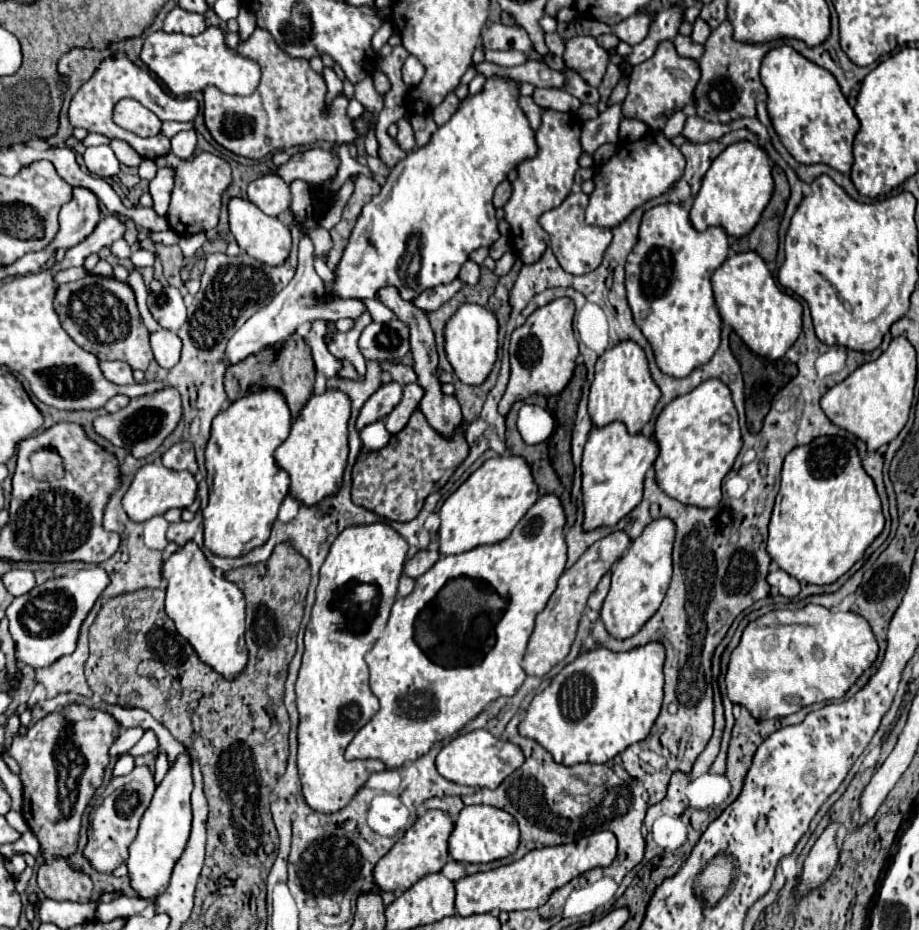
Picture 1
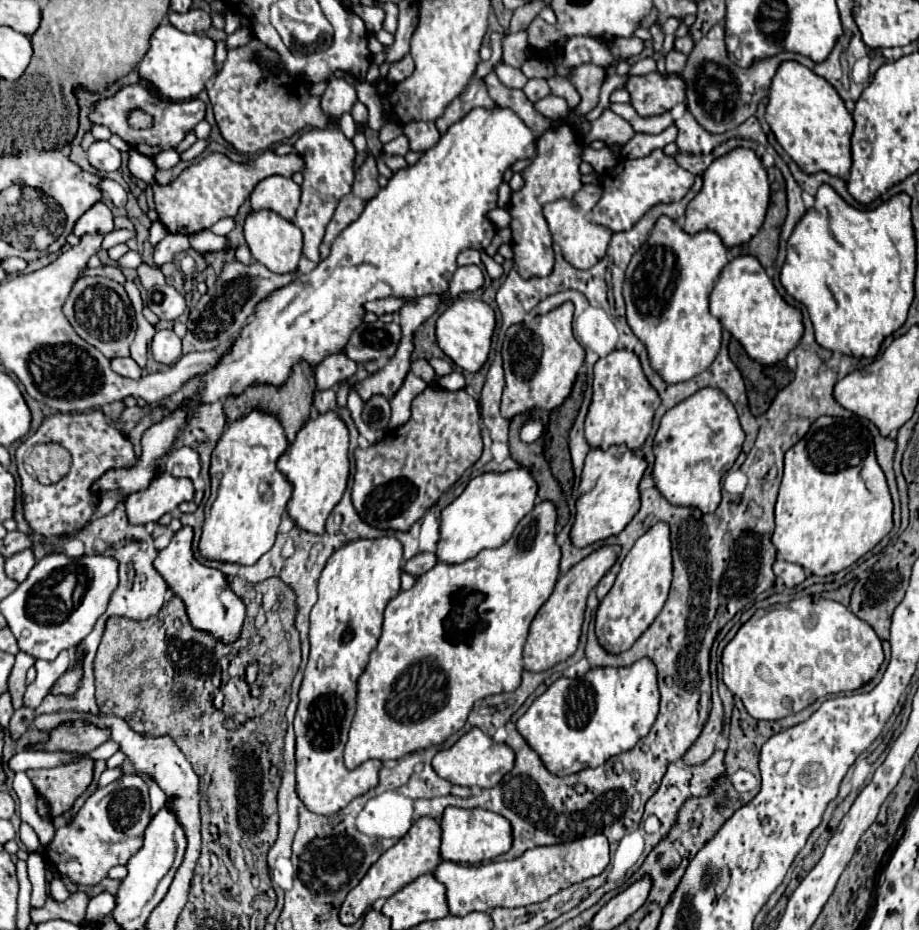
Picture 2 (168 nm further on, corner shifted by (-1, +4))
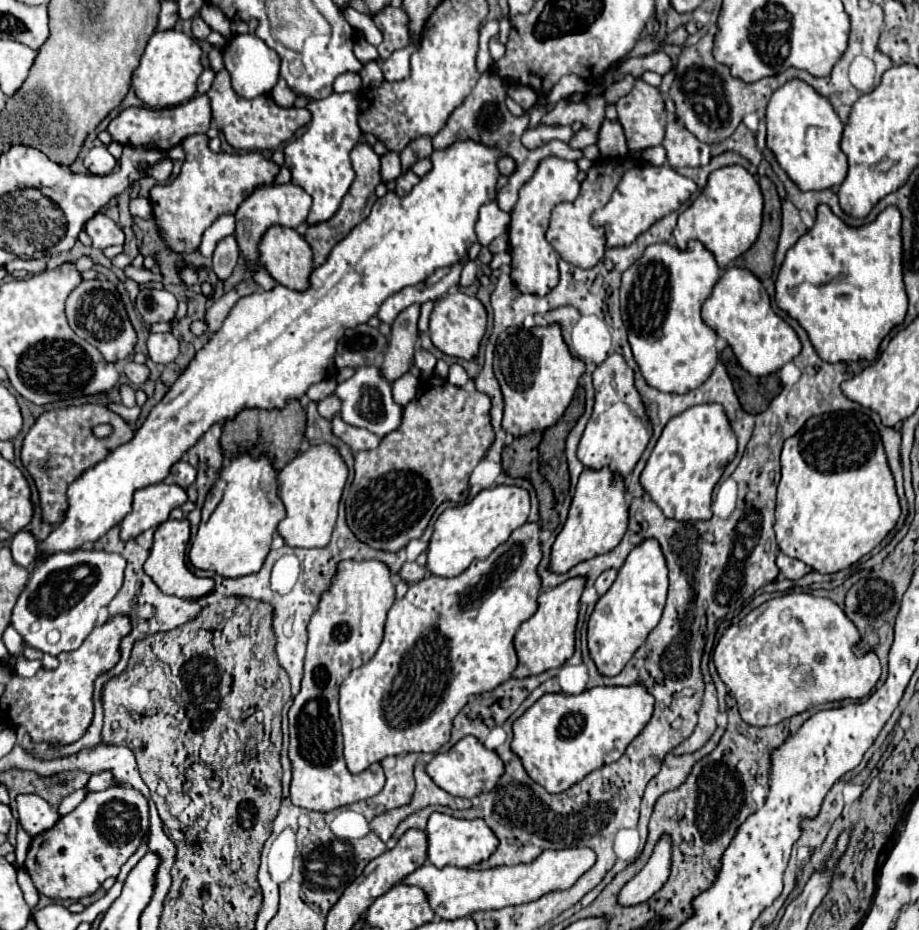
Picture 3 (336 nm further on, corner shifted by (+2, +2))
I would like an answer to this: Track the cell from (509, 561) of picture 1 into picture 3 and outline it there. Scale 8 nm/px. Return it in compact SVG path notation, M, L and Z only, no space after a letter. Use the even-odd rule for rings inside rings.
M526 523L518 527L510 539L492 553L492 557L472 561L464 573L452 579L428 575L426 579L410 585L402 599L394 601L388 611L380 649L366 665L352 671L340 685L344 755L352 773L362 773L368 765L382 761L388 755L438 751L450 739L452 719L466 705L468 697L492 691L512 677L512 671L518 665L512 645L514 633L538 607L536 597L540 591L540 579L536 567L542 559L538 533L538 523Z

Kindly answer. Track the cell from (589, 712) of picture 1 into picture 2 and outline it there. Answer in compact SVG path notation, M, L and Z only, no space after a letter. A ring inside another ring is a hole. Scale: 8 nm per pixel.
M643 657L629 667L591 667L583 677L559 677L517 721L517 731L535 749L545 767L559 775L571 775L587 767L603 765L609 757L629 751L641 737L645 737L655 723L659 711L657 667L651 659Z

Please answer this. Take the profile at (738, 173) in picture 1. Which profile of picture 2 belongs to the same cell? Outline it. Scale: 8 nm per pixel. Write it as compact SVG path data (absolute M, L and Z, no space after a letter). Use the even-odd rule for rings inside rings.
M737 147L727 155L715 159L703 173L703 187L695 199L687 205L685 225L687 233L699 233L703 229L715 231L727 247L747 243L761 227L769 205L769 179L761 159L753 149Z

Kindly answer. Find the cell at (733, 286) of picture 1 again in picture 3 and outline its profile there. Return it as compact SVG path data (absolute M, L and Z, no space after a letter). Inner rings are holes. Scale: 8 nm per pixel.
M726 269L726 273L716 283L712 295L702 305L702 319L718 333L718 337L726 339L738 363L754 377L766 377L782 369L800 353L798 335L784 319L780 319L772 311L766 289L762 287L760 279L754 277L748 269Z

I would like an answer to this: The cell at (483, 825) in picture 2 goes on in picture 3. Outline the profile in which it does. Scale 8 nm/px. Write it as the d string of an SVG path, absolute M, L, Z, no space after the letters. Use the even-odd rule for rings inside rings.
M432 813L426 825L426 835L428 835L428 861L440 869L446 865L454 867L476 865L488 859L498 847L498 839L490 831L490 827L486 827L484 819L466 821L466 819L454 819L444 813Z

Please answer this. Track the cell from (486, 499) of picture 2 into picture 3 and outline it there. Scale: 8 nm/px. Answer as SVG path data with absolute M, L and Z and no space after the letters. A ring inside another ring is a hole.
M500 485L494 489L480 491L472 501L464 503L462 507L446 509L436 525L432 539L428 543L428 561L426 569L430 575L438 577L456 577L464 569L470 567L472 559L486 559L498 545L502 545L514 529L528 521L530 513L530 497L520 487Z

